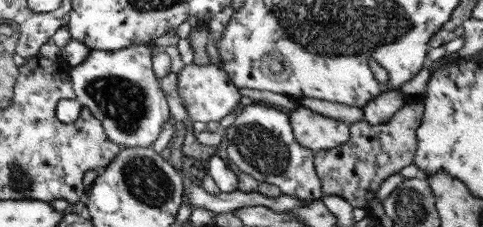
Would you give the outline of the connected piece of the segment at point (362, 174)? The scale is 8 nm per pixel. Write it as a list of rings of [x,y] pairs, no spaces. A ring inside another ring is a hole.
[[[404,104],[384,124],[371,125],[366,121],[358,121],[349,125],[349,139],[328,150],[314,153],[313,167],[321,184],[321,194],[343,198],[351,207],[365,207],[375,197],[380,183],[389,176],[399,174],[399,170],[408,166],[414,158],[416,150],[415,130],[420,125],[423,108],[421,104]]]

